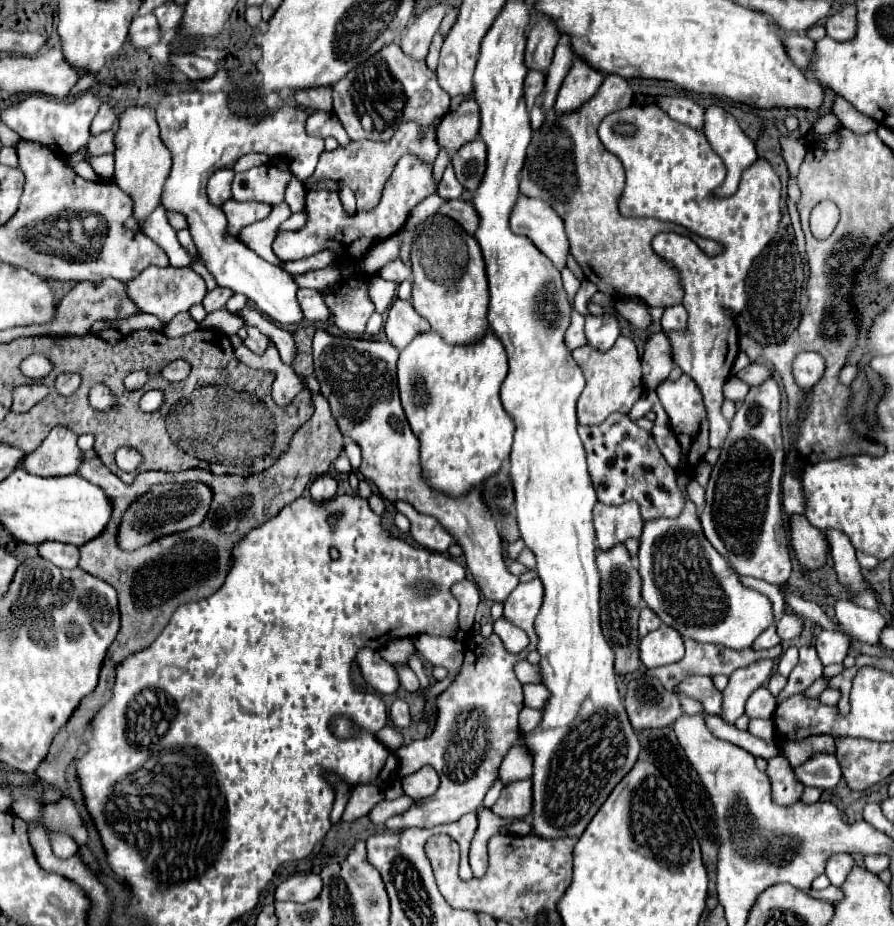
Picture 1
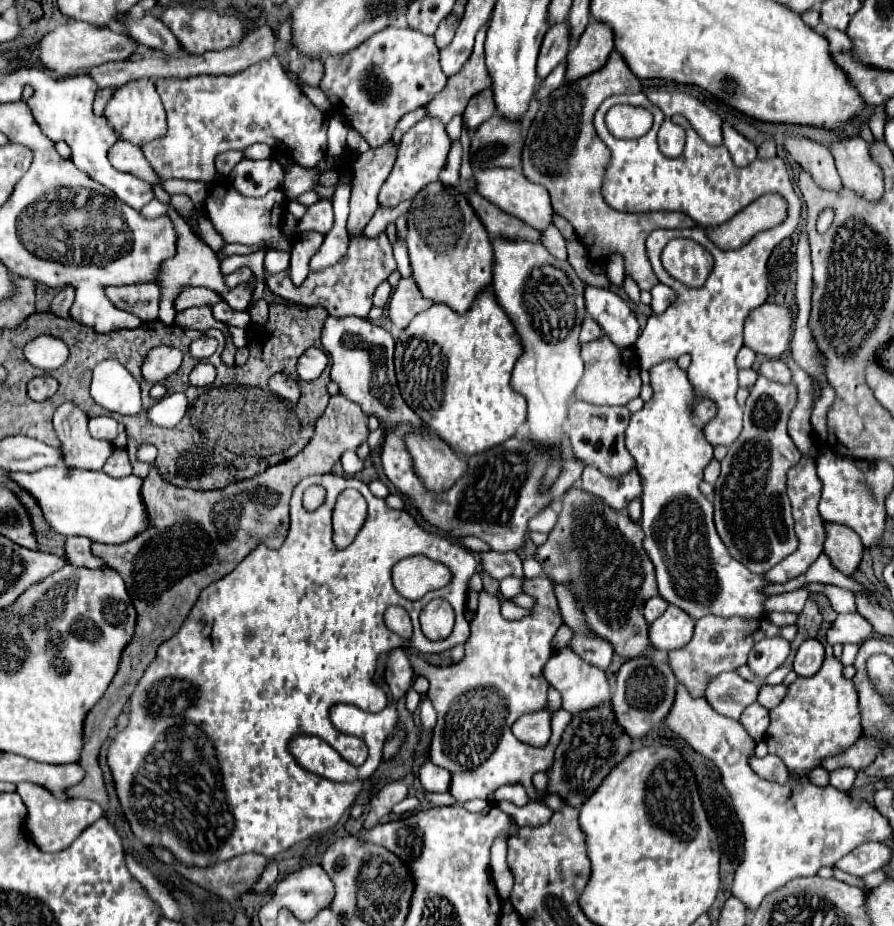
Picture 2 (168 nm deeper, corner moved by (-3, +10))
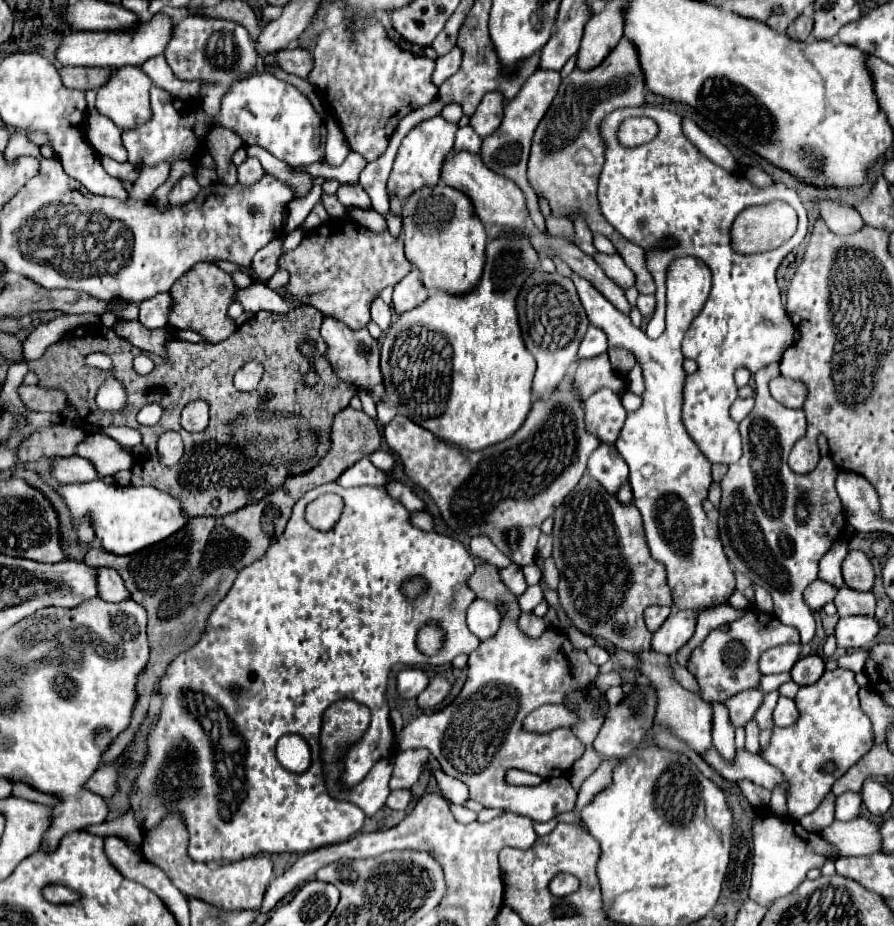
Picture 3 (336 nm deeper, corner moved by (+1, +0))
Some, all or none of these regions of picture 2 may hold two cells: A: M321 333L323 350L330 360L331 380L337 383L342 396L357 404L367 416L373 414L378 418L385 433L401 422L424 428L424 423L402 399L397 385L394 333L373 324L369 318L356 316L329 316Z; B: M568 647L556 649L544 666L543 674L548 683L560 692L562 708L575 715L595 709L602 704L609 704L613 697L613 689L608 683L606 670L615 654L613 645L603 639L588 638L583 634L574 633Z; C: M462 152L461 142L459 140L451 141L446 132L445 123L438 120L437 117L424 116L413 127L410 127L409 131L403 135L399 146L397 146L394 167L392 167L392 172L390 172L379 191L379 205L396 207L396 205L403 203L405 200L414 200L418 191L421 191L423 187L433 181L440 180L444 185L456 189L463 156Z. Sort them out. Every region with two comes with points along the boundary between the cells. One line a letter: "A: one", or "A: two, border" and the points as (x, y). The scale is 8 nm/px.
A: one
B: two, border (568, 646), (588, 663), (601, 668), (605, 672)
C: two, border (453, 142), (450, 145), (445, 163), (438, 174), (439, 179)

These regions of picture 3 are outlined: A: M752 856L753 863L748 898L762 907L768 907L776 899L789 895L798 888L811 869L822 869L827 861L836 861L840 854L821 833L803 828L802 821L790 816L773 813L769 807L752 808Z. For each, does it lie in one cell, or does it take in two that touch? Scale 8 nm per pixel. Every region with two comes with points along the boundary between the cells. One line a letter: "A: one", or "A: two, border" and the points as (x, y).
A: one

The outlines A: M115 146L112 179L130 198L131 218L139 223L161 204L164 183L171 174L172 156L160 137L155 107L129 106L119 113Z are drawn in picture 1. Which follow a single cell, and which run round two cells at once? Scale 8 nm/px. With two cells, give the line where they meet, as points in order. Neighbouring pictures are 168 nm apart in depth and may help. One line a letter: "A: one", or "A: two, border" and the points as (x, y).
A: one

